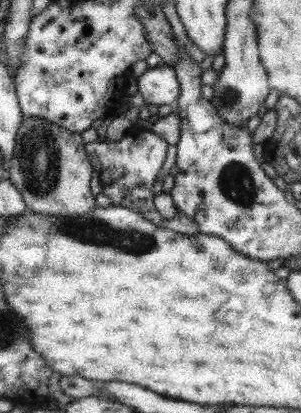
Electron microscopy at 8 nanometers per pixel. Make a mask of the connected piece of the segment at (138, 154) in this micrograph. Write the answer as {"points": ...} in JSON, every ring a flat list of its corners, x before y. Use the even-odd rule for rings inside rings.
{"points":[[132,128,129,131,128,141,96,140,87,144,86,153,91,161,92,172,96,172,96,178,100,181,100,192,107,196,113,205,134,209,140,213,140,216,162,228,172,229,174,232,187,236,198,234,198,225,183,212,176,209,172,218,164,219,152,204,152,198,155,196,152,193,154,178,158,176,158,170,162,168,167,146,167,142,152,131]]}

